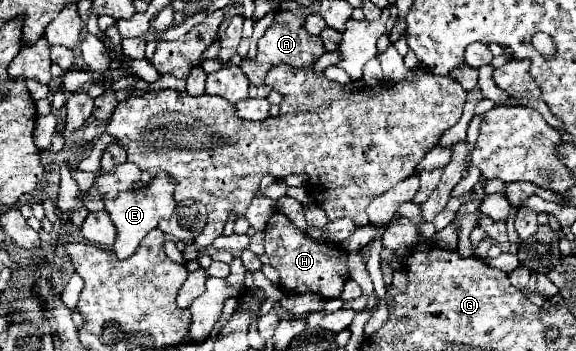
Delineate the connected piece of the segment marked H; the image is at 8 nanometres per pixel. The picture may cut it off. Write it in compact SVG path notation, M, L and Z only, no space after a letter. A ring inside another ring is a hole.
M276 211L266 225L264 231L264 247L270 259L270 265L280 273L280 285L288 293L316 293L324 295L324 299L338 299L346 281L350 279L348 273L348 253L342 251L336 243L318 243L310 239L306 233L300 233L284 213Z

